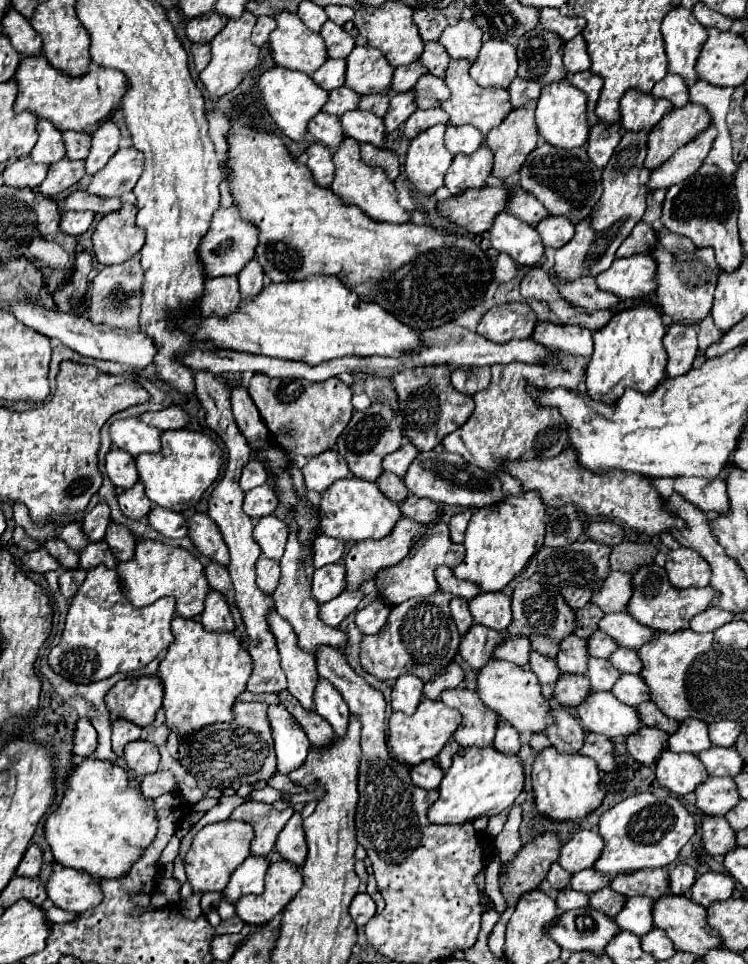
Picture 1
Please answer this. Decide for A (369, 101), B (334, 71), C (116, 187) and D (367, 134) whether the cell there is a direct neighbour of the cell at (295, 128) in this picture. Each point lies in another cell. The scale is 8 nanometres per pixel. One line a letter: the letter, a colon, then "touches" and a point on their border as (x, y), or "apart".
A: apart
B: touches (318, 84)
C: apart
D: apart

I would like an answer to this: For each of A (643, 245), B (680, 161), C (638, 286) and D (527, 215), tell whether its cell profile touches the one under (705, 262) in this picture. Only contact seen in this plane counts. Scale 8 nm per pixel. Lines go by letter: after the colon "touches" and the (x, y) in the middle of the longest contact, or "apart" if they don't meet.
A: touches (656, 245)
B: apart
C: touches (655, 272)
D: apart

